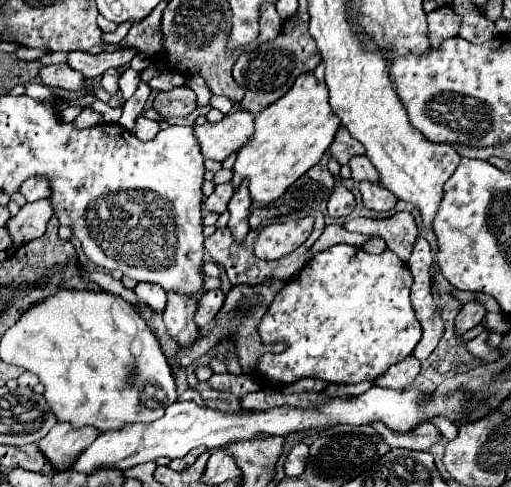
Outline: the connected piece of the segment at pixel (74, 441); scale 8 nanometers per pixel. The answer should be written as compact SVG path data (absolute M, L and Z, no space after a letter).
M58 422L50 432L40 440L38 447L44 456L54 464L56 470L66 470L76 460L76 456L100 436L98 428L84 426L74 430L68 422Z

